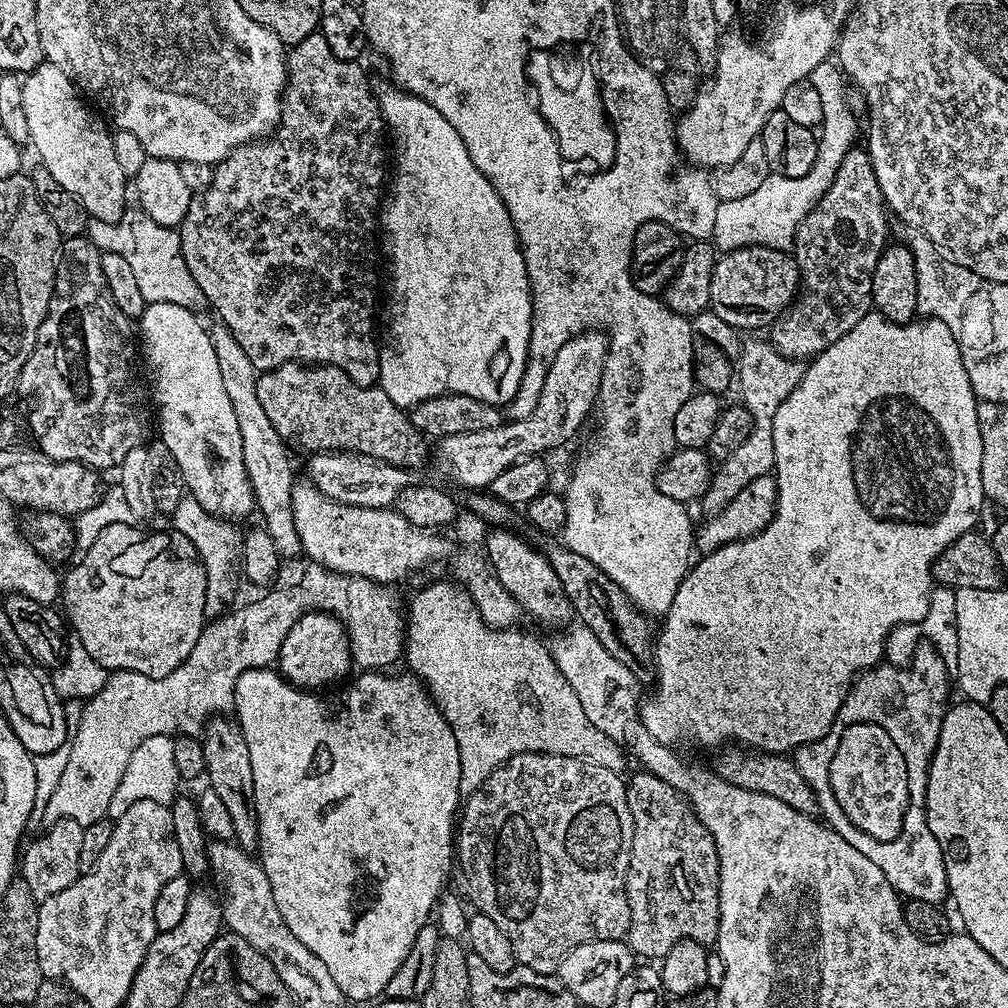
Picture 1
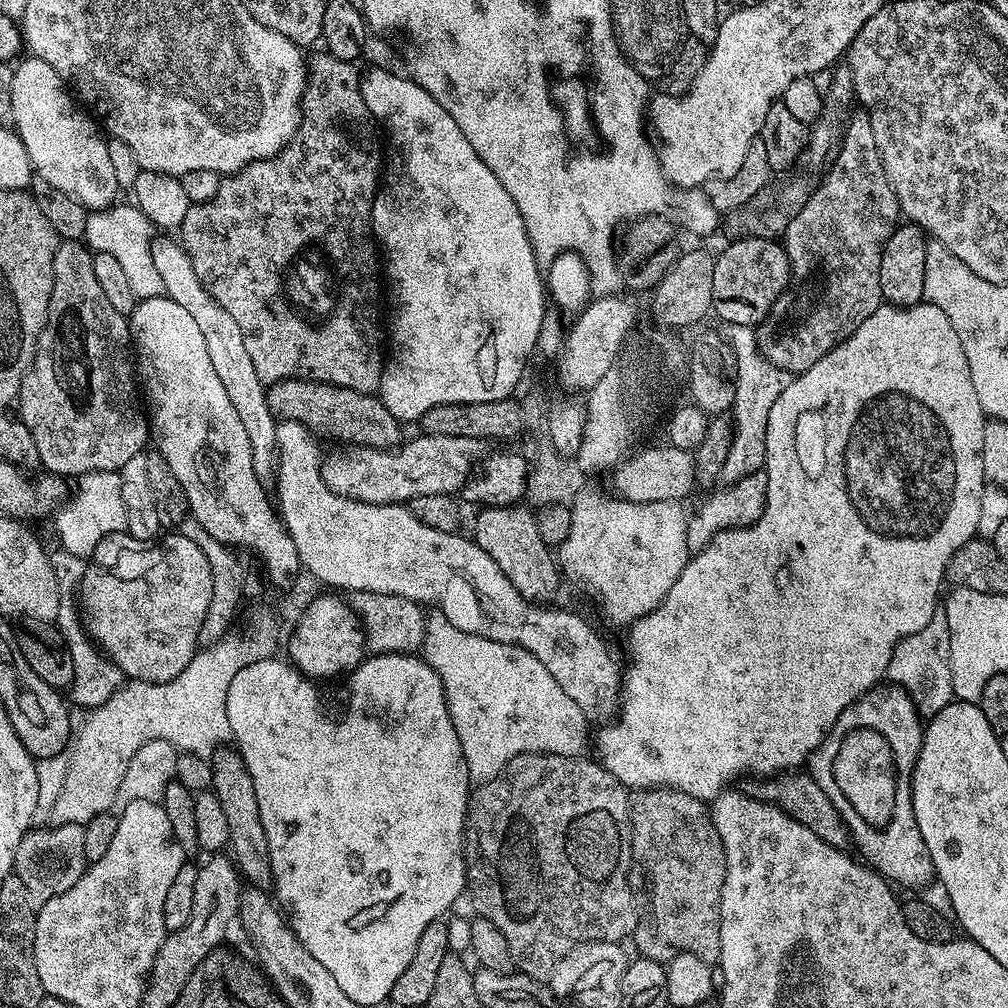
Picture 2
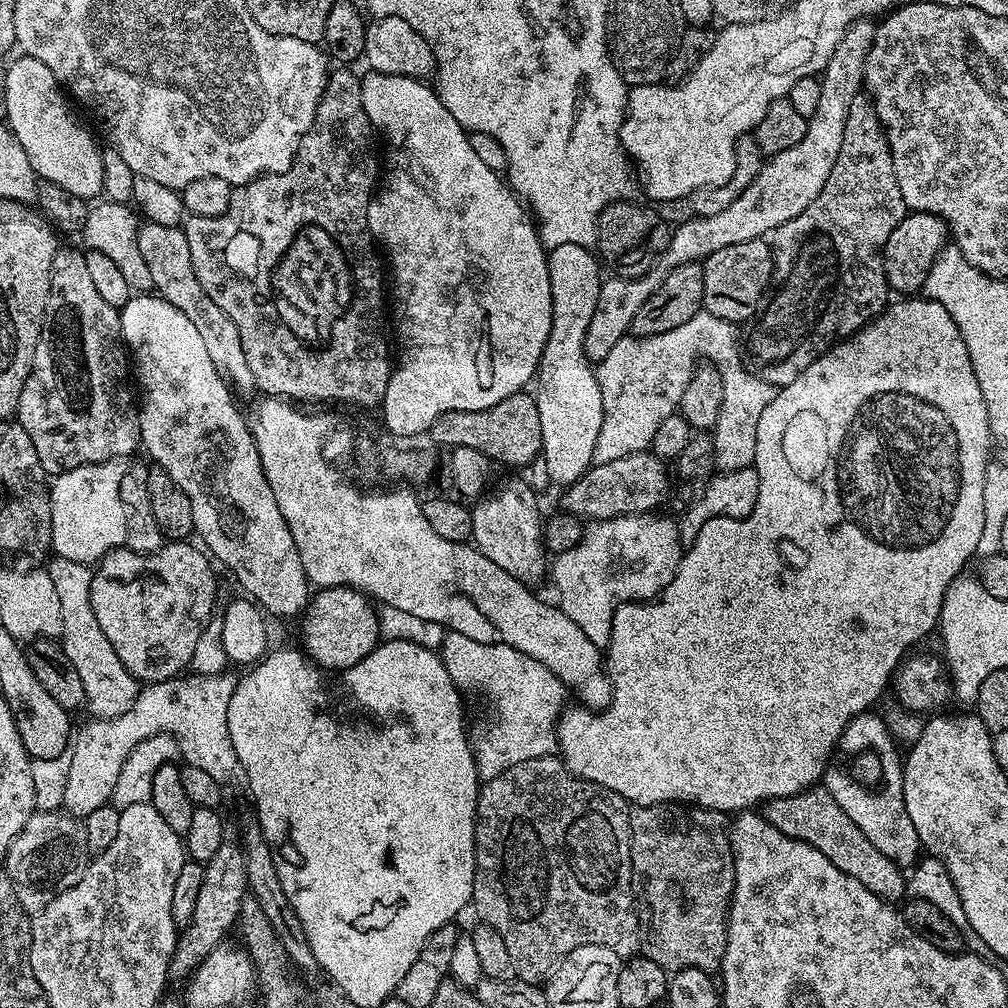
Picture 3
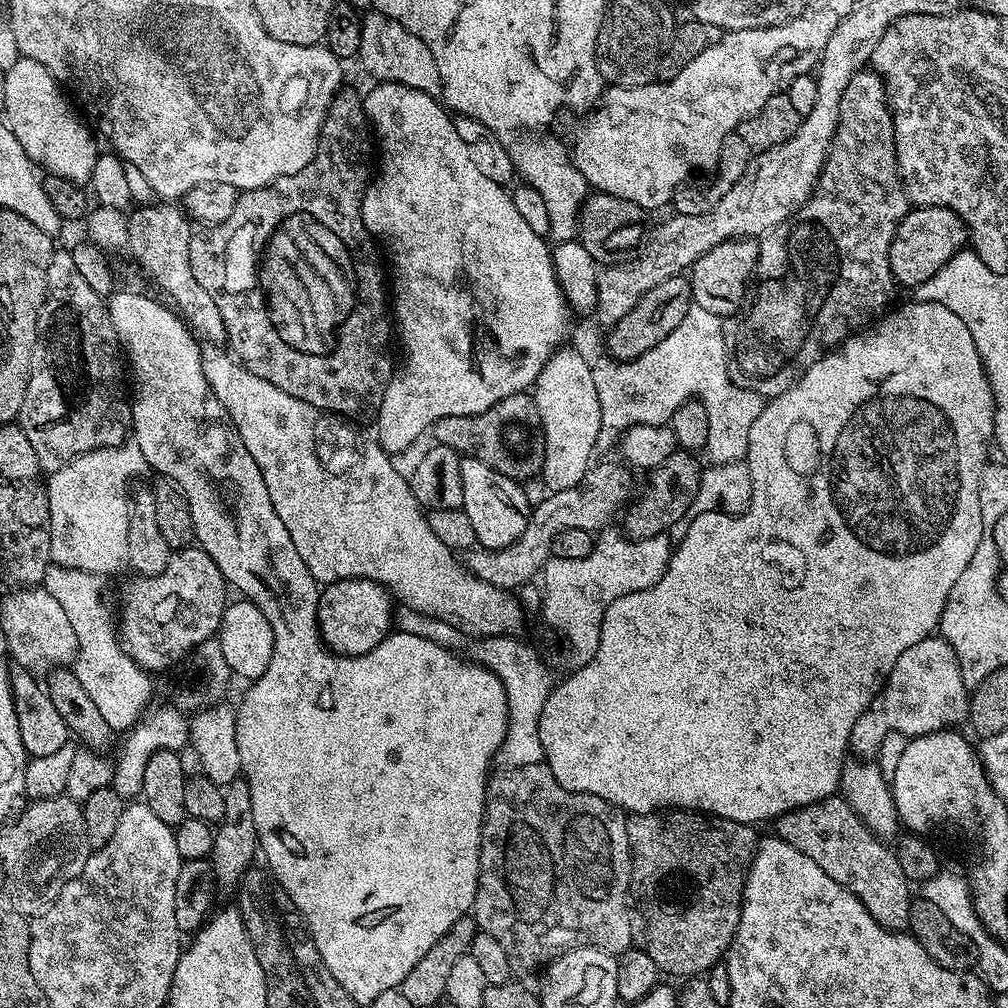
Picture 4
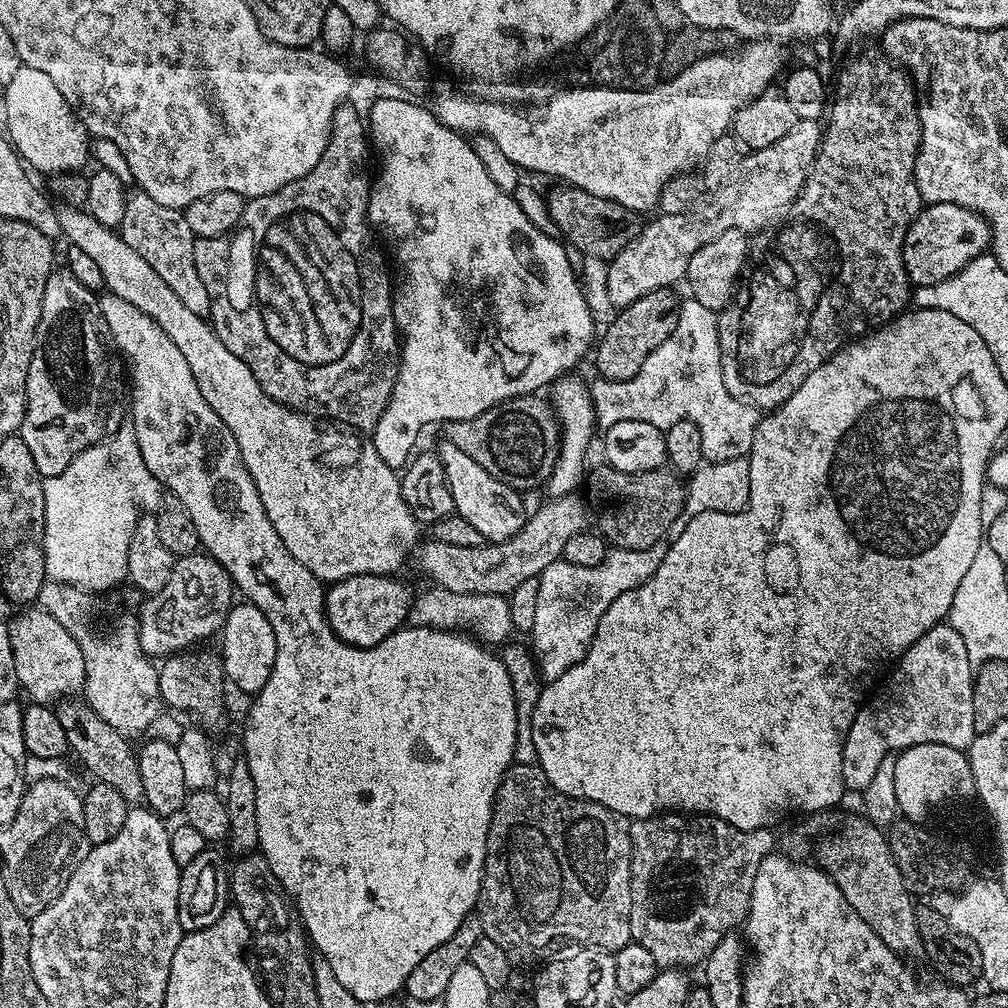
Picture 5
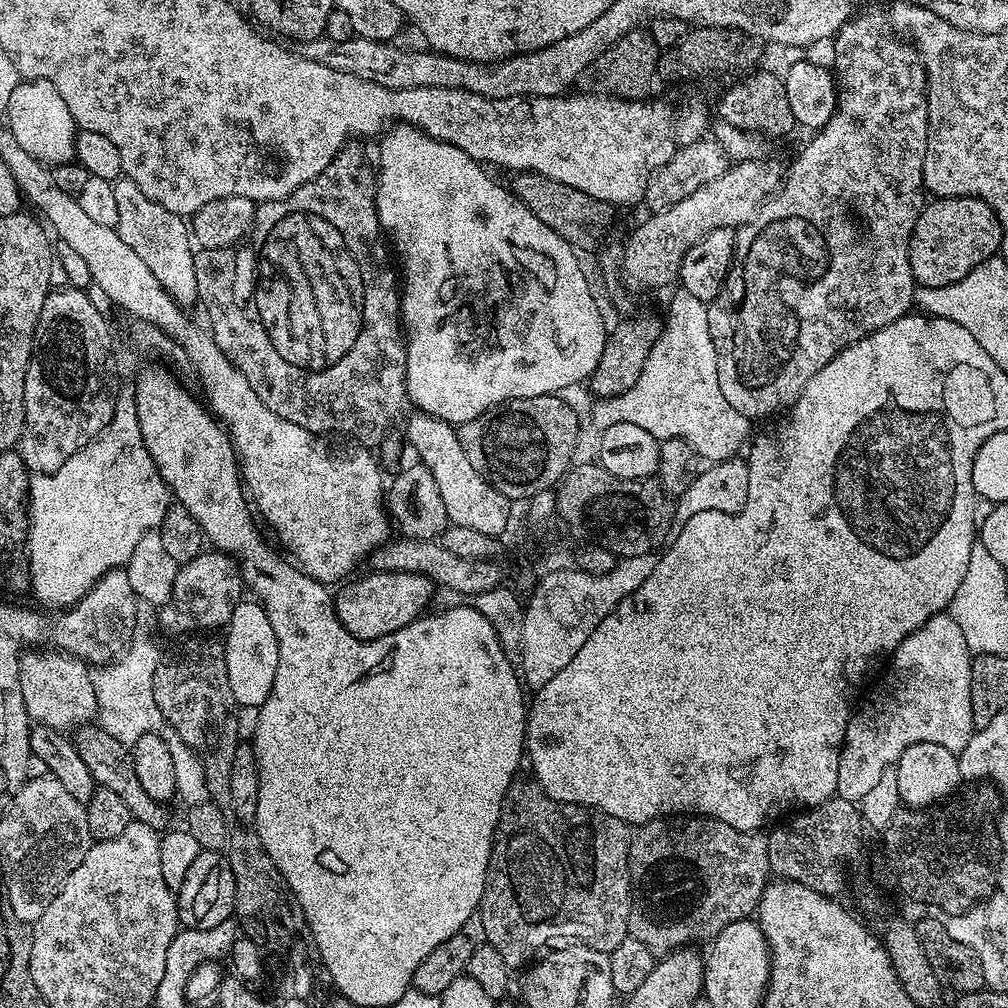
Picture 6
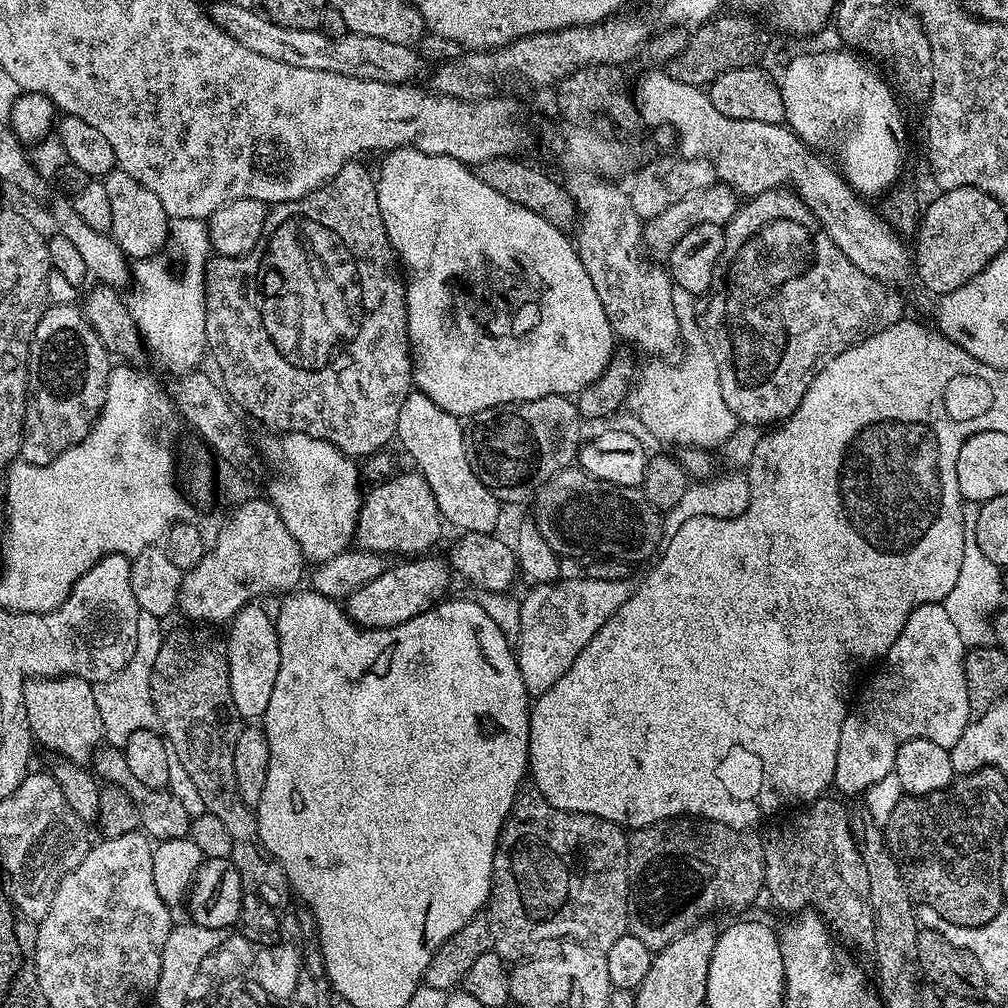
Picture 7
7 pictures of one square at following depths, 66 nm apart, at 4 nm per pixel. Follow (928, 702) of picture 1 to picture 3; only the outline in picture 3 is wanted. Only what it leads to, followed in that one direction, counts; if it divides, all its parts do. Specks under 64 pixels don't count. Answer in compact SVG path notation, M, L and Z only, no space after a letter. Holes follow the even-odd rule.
M835 782L829 783L827 790L830 794L834 794L834 802L838 802L838 806L842 806L842 810L846 810L846 814L850 814L850 822L854 822L858 826L858 830L862 830L862 834L866 834L866 838L871 844L878 846L878 850L882 850L882 854L886 854L886 858L890 858L901 866L907 866L907 864L912 866L917 863L922 852L922 845L918 838L918 830L914 830L914 822L910 822L910 818L906 814L902 783L892 782L881 791L880 796L872 796L870 792L864 792L860 788L856 788L856 792L854 792L854 788L850 788L846 792L846 790L840 790Z

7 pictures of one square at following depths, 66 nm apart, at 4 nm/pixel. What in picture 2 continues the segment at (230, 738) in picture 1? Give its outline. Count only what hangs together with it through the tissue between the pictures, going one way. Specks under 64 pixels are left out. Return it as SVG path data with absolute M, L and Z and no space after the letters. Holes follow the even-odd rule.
M225 746L212 757L213 780L211 791L215 792L222 811L230 825L228 848L230 855L240 869L241 877L253 888L272 888L272 867L270 866L270 842L266 842L266 830L262 830L262 818L258 814L258 794L254 794L254 782L250 770L246 770L240 753Z

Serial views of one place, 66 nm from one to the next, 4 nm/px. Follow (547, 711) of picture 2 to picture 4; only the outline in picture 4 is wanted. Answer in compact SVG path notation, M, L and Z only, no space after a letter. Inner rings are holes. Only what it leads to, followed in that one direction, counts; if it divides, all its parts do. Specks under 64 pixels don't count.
M512 634L489 636L476 648L475 663L489 668L504 683L508 699L508 729L502 746L496 751L496 760L505 768L530 766L543 761L544 751L538 738L538 718L542 718L542 706L554 687L554 679L548 673L544 660L528 644Z

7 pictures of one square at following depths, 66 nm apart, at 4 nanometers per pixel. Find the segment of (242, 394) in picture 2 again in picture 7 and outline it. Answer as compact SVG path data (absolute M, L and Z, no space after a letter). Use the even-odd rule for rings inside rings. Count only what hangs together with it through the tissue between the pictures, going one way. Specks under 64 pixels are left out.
M113 170L103 177L106 186L106 194L110 197L110 210L112 214L112 227L110 235L116 241L116 245L124 251L125 256L133 261L156 258L170 240L170 217L158 202L158 194L146 190L130 174Z

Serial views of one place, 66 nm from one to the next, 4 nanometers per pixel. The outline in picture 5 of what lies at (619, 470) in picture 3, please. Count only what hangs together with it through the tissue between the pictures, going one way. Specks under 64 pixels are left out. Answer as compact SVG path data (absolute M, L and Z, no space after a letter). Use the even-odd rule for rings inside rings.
M577 493L551 498L528 516L518 534L505 541L493 541L476 547L455 546L430 538L418 544L414 553L419 568L428 574L437 587L455 593L510 596L528 580L539 577L542 570L551 568L561 559L562 548L572 535L587 529L587 503Z

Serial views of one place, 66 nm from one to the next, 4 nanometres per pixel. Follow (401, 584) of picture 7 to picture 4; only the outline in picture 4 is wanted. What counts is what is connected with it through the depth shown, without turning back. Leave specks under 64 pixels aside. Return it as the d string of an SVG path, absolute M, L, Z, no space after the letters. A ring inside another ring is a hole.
M336 580L323 585L318 602L320 639L337 656L361 656L374 650L394 628L394 597L373 580Z

